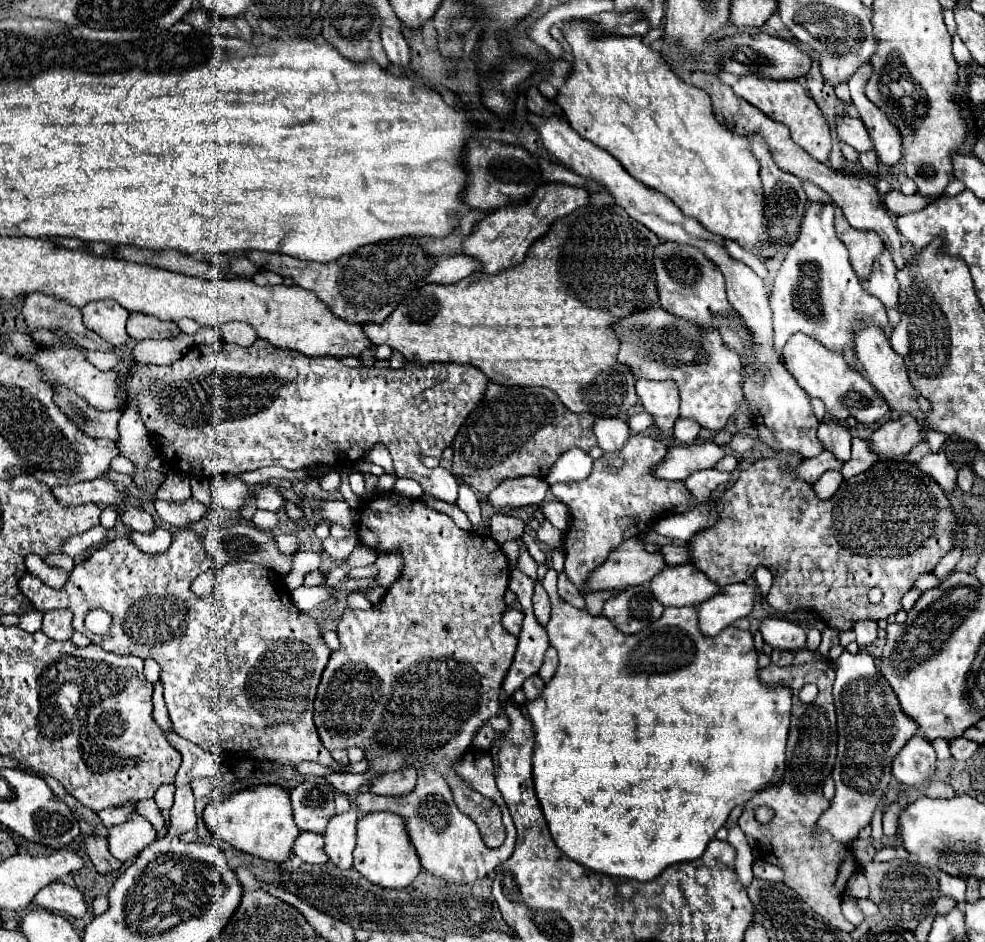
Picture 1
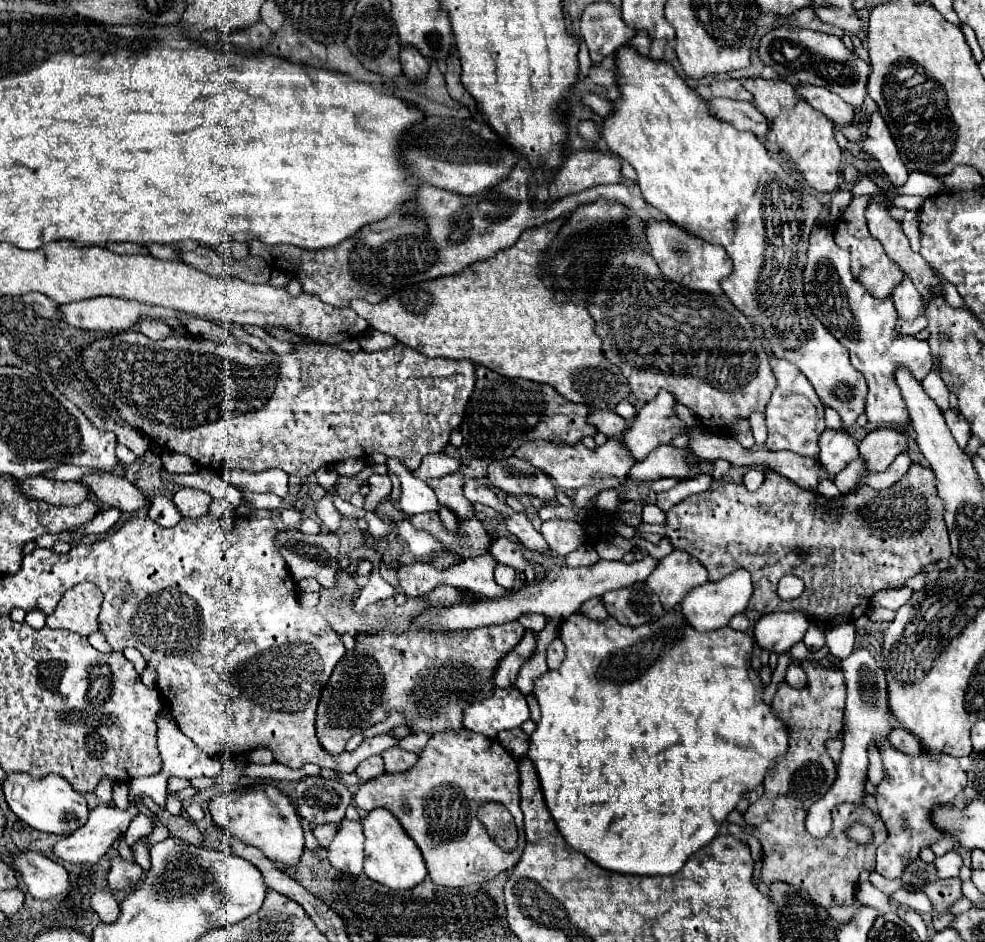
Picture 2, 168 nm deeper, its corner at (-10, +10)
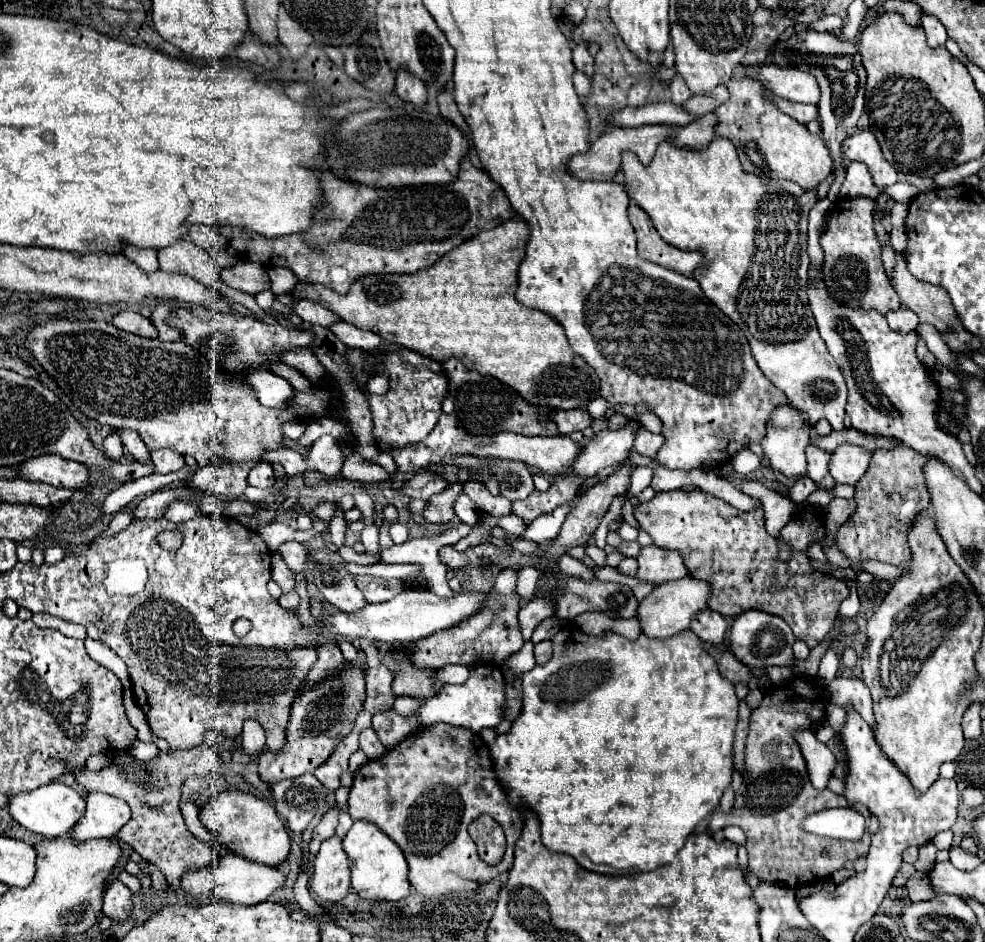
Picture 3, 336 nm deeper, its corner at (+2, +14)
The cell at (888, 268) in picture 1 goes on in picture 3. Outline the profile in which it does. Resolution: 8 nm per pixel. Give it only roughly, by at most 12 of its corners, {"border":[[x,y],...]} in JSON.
{"border":[[906,306],[888,312],[886,320],[896,332],[910,332],[918,316]]}

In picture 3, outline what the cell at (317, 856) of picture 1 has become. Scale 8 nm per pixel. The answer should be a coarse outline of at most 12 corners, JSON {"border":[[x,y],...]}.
{"border":[[330,808],[312,830],[310,854],[320,850],[322,840],[334,836],[338,808]]}

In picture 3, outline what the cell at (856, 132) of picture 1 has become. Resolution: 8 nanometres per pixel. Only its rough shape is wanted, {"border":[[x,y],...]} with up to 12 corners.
{"border":[[762,64],[758,80],[780,98],[820,102],[816,78],[796,68]]}

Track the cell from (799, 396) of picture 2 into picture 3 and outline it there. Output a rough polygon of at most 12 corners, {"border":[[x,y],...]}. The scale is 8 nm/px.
{"border":[[780,404],[762,438],[764,458],[788,478],[806,472],[812,426]]}

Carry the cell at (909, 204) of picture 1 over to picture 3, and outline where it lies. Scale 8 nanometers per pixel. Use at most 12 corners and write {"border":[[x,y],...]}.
{"border":[[904,226],[893,227],[890,242],[896,253],[907,247],[908,234]]}

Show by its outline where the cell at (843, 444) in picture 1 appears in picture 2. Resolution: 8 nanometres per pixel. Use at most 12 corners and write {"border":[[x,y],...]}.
{"border":[[824,430],[818,462],[832,476],[858,458],[846,430]]}

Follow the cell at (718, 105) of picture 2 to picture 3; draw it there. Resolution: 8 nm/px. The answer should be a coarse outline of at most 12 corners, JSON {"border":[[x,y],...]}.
{"border":[[678,74],[670,82],[672,102],[684,104],[692,92]]}

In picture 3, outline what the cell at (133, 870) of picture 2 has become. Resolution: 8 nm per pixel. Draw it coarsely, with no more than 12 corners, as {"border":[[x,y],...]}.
{"border":[[120,880],[104,892],[102,912],[126,920],[132,892]]}

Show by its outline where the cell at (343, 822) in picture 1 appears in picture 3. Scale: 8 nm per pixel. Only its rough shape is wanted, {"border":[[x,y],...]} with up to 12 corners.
{"border":[[342,838],[324,840],[310,888],[322,902],[350,890]]}

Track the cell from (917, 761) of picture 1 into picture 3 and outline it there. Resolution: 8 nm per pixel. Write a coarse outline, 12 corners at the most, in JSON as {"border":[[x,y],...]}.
{"border":[[858,678],[830,682],[828,700],[852,706],[876,728],[868,686]]}

